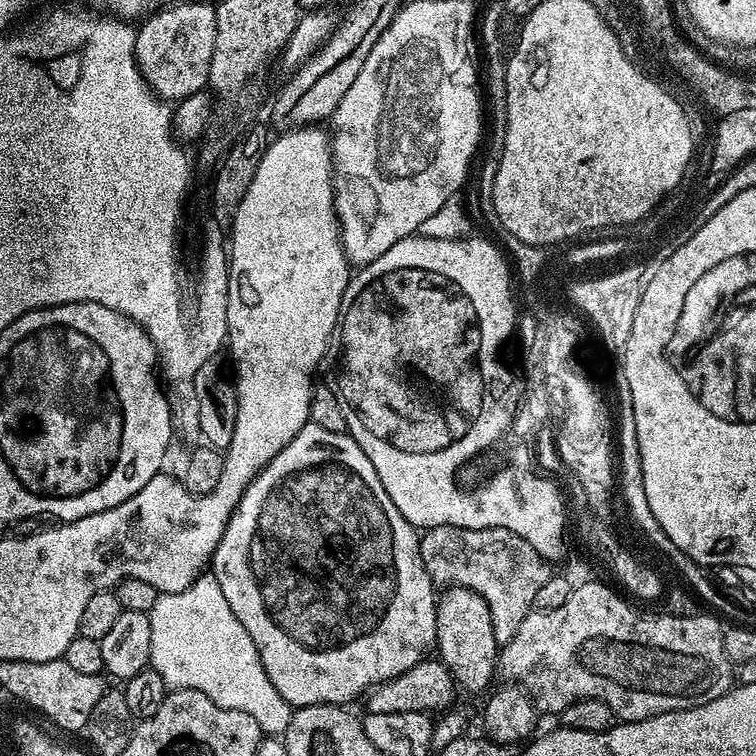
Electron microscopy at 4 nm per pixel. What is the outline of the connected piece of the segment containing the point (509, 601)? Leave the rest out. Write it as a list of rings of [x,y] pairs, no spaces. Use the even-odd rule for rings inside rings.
[[[434,526],[420,536],[420,553],[433,585],[468,588],[484,599],[486,606],[490,608],[494,638],[500,646],[510,642],[510,638],[518,634],[518,626],[522,626],[522,618],[526,618],[528,613],[533,611],[538,598],[538,589],[547,582],[550,575],[549,561],[541,558],[538,550],[530,546],[530,542],[518,538],[518,534],[510,530],[501,528],[474,530],[462,526]]]

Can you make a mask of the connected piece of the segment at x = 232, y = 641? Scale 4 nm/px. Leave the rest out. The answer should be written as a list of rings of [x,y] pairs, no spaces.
[[[210,574],[199,576],[186,590],[181,592],[165,592],[157,595],[150,618],[150,667],[158,670],[168,683],[169,689],[189,688],[198,690],[223,708],[242,710],[258,722],[261,733],[269,737],[279,737],[290,726],[290,718],[294,711],[292,705],[274,690],[274,682],[266,678],[266,670],[262,666],[262,658],[250,638],[246,634],[246,626],[234,618],[234,610],[230,610],[230,602],[222,595],[222,586]]]

